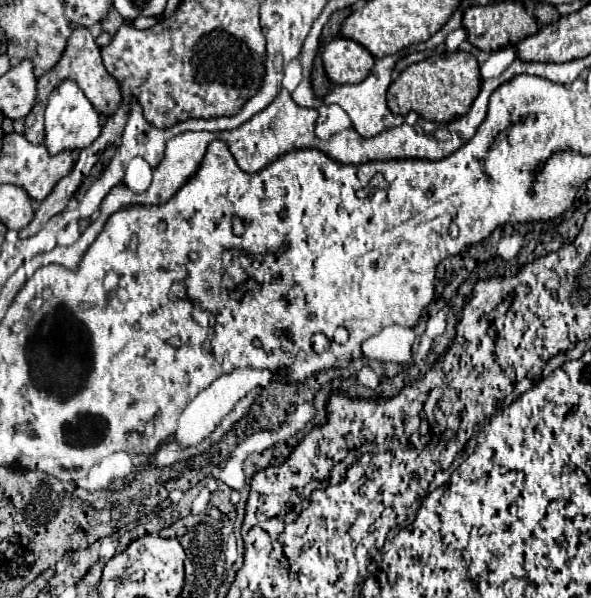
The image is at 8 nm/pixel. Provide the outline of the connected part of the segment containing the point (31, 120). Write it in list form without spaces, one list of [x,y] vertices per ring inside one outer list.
[[[76,27],[68,39],[68,45],[66,45],[60,61],[50,71],[46,71],[38,81],[38,103],[34,105],[34,111],[24,119],[24,125],[26,125],[24,137],[30,143],[44,143],[44,109],[48,103],[48,95],[52,89],[56,89],[66,79],[78,83],[78,87],[84,91],[84,95],[90,99],[90,103],[94,103],[94,107],[98,107],[98,113],[114,115],[116,109],[120,107],[120,101],[122,101],[120,83],[106,71],[102,57],[100,57],[100,47],[96,45],[90,31],[86,27]]]

